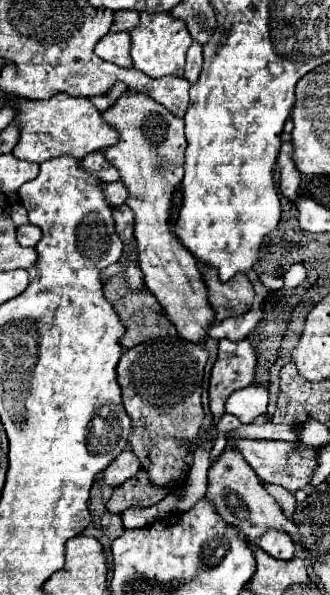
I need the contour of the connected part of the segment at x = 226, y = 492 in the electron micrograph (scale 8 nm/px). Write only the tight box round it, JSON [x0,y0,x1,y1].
[207,445,301,543]

